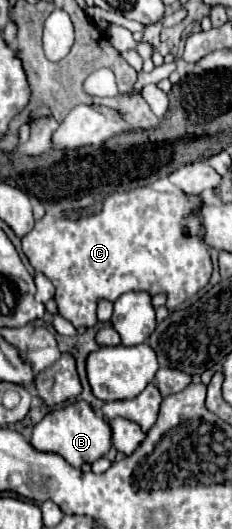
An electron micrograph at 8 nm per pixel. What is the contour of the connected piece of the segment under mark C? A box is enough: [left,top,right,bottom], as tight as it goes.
[22,186,212,326]

